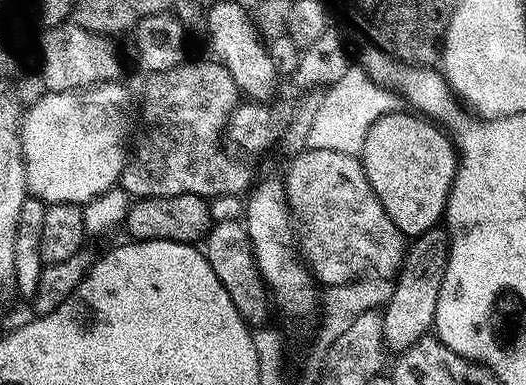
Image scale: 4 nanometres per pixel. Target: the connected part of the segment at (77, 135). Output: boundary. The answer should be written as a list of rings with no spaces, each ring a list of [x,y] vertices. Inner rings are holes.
[[[110,82],[75,92],[46,91],[30,108],[28,105],[21,122],[21,153],[27,170],[27,186],[36,199],[45,201],[46,205],[84,206],[120,181],[127,159],[125,107],[129,104],[129,92],[123,85]]]

